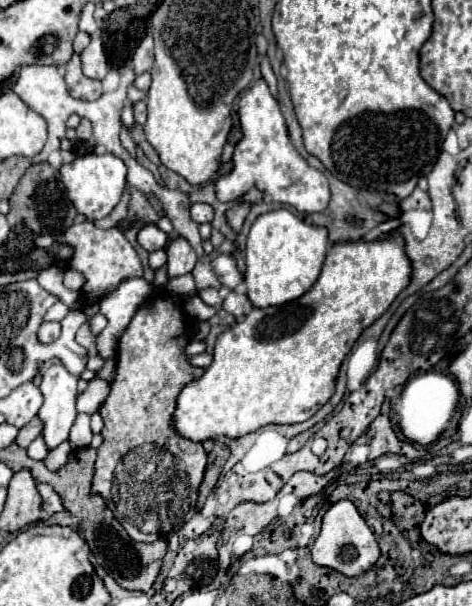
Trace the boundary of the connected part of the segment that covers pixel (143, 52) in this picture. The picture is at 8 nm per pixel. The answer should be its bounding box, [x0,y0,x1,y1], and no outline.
[133,33,155,75]

